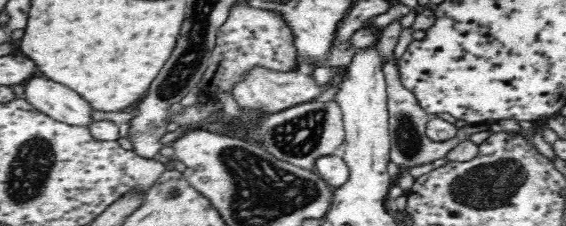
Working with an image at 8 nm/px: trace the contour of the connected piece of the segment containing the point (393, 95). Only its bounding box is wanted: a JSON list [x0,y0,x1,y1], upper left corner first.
[382,57,490,171]

